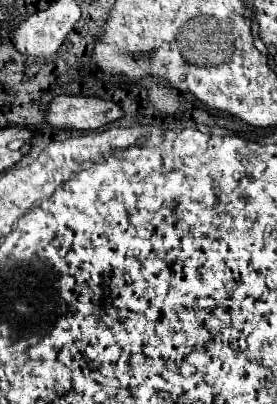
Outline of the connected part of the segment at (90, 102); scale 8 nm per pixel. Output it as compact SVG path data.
M58 96L48 106L46 120L56 128L96 130L122 118L122 108L94 96Z

